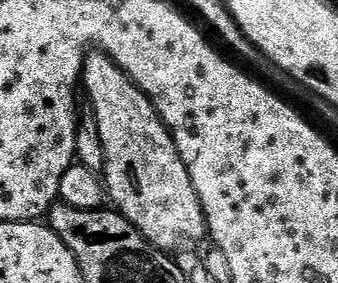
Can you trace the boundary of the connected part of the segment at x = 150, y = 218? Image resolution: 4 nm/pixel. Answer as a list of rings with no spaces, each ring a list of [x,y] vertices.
[[[99,51],[89,52],[84,58],[82,89],[88,92],[88,101],[92,104],[89,105],[90,111],[98,123],[98,135],[102,135],[102,151],[106,151],[102,180],[107,200],[114,206],[115,212],[122,214],[152,246],[169,255],[191,246],[188,245],[191,241],[205,240],[208,224],[204,208],[194,191],[194,183],[190,183],[190,171],[186,171],[186,163],[182,163],[178,155],[172,133],[164,126],[154,103],[105,53]]]

